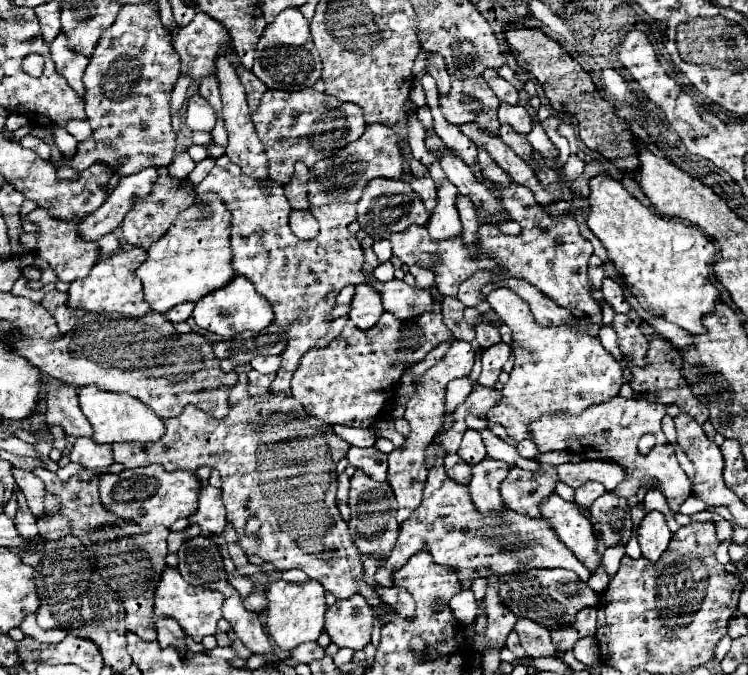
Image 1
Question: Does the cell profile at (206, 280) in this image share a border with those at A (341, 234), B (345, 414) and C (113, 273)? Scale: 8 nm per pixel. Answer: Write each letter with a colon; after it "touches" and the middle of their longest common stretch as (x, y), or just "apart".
A: touches (231, 225)
B: apart
C: touches (142, 283)

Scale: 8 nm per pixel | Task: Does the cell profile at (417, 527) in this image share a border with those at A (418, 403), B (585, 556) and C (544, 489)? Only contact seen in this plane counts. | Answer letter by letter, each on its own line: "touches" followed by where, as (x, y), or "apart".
A: touches (420, 499)
B: touches (566, 545)
C: touches (519, 512)

